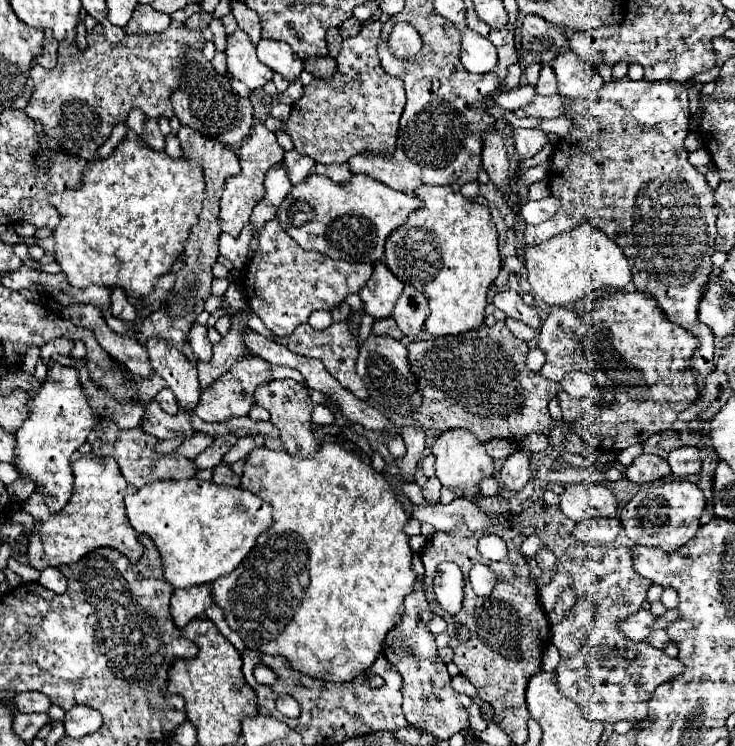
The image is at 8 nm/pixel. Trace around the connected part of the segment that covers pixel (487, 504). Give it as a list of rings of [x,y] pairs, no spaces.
[[[477,496],[477,500],[475,500],[479,506],[481,506],[481,510],[485,510],[485,512],[501,512],[501,516],[505,516],[505,514],[509,514],[509,506],[507,506],[507,502],[501,502],[499,498],[487,498],[487,496]]]

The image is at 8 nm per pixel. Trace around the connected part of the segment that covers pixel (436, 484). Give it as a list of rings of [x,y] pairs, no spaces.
[[[437,477],[429,478],[423,486],[423,495],[434,504],[438,503],[441,496],[442,484]]]

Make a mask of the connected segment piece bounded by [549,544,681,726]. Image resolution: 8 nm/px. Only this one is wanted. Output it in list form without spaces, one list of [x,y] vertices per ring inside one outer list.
[[[573,544],[569,546],[559,558],[557,564],[549,570],[551,580],[559,574],[565,572],[571,576],[571,592],[575,594],[577,600],[589,600],[595,604],[595,624],[585,638],[585,646],[577,652],[577,656],[559,662],[557,666],[557,680],[559,688],[567,698],[573,698],[583,710],[587,718],[601,720],[601,722],[623,722],[627,720],[629,724],[639,724],[647,718],[647,702],[657,684],[663,684],[665,680],[673,680],[673,676],[681,674],[681,662],[677,658],[667,656],[663,650],[653,648],[647,642],[631,642],[627,636],[621,632],[621,624],[635,612],[641,610],[641,604],[647,598],[647,592],[651,588],[651,580],[637,576],[633,570],[633,552],[627,546],[585,546],[585,544]]]

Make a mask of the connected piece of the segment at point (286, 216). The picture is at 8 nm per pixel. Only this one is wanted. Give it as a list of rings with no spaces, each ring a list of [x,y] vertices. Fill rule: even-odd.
[[[313,174],[305,178],[303,182],[295,184],[293,190],[287,194],[287,198],[281,202],[277,208],[277,220],[281,228],[303,248],[303,250],[313,250],[319,254],[325,254],[333,260],[345,260],[345,262],[365,262],[365,264],[375,264],[377,260],[383,260],[383,246],[395,228],[405,224],[407,216],[421,208],[421,200],[417,200],[413,194],[397,192],[389,188],[387,184],[381,184],[365,174],[355,174],[349,184],[335,184],[327,176]]]

